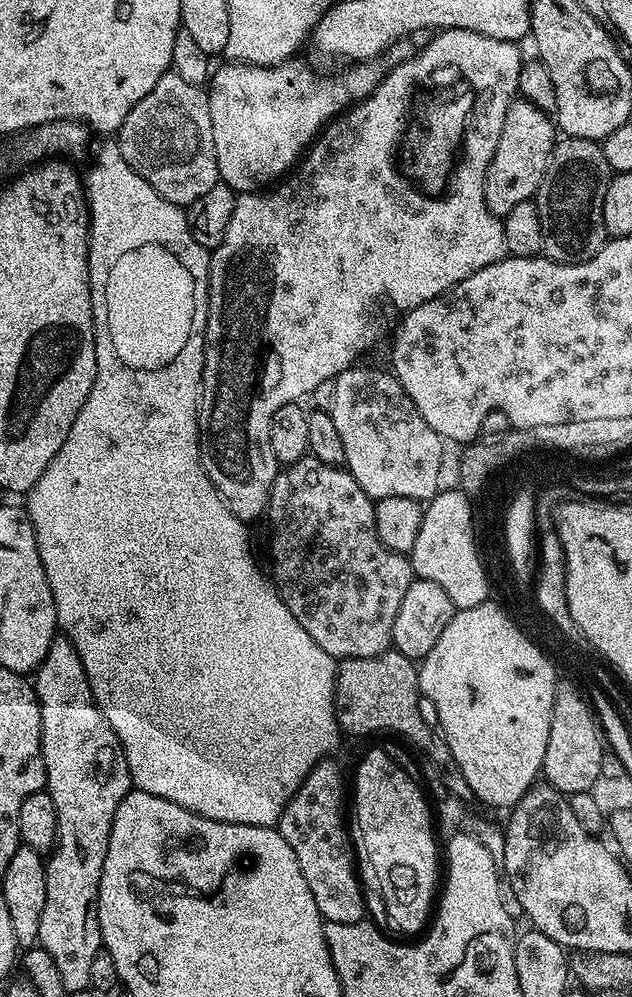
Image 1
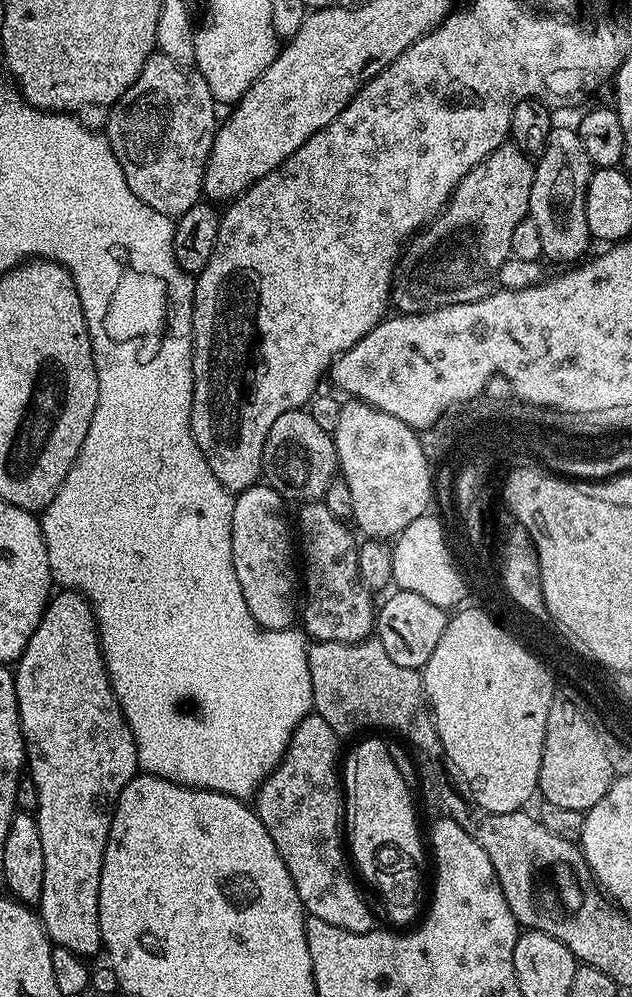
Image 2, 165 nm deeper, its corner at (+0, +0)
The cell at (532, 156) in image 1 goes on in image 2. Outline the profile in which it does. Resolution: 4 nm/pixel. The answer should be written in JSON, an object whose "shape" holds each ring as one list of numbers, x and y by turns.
{"shape":[[511,142,499,144,482,163,474,166,474,170,470,170,470,174,466,174,462,182,458,182,458,186,448,197,443,212,437,214,431,224,403,245,396,270,392,273,391,307,400,314,432,312,435,308,474,302,489,295,497,283,502,266,512,256,510,242,514,238,514,230,518,222,528,216,530,190,534,186,535,173,536,165,529,153]]}

